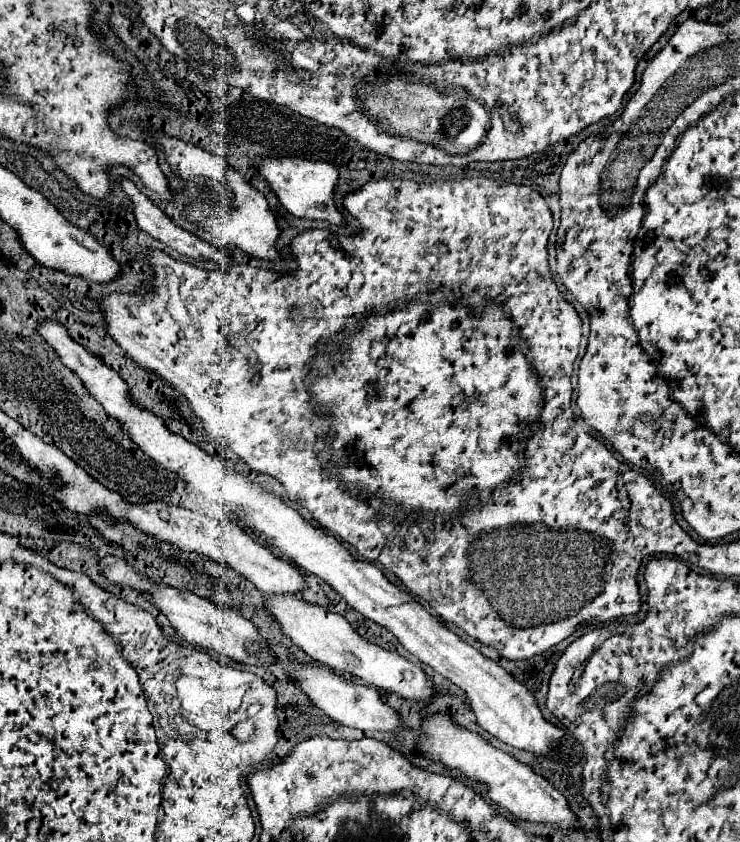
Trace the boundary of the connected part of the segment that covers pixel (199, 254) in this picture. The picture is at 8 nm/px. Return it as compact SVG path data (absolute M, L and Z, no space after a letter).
M122 178L120 180L122 192L130 198L132 202L132 212L134 218L140 226L140 230L148 232L150 236L154 236L156 240L164 242L166 246L174 248L176 252L190 256L190 258L202 258L202 260L218 260L218 262L228 262L230 260L230 252L226 250L218 250L214 246L210 246L208 242L200 240L198 236L186 232L184 228L176 226L158 206L154 206L136 186L132 180Z

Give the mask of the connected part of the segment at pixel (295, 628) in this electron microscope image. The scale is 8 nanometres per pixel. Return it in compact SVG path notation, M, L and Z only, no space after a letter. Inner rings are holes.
M266 594L264 610L282 628L284 636L288 636L312 660L340 672L350 672L352 676L364 680L374 688L396 692L410 700L428 700L432 696L432 682L418 666L402 658L398 652L388 652L384 648L366 642L340 614L328 612L322 606L306 602L298 594Z

